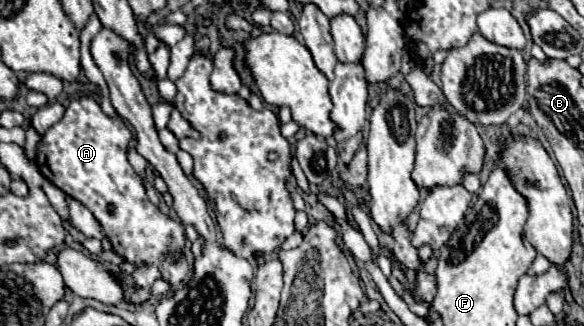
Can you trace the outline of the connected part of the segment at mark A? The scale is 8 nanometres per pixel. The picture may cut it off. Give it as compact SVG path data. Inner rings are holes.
M83 96L79 100L71 100L65 116L41 136L35 162L47 180L93 212L113 250L125 262L135 266L133 280L137 288L127 302L143 304L151 298L151 286L157 280L177 286L191 274L191 270L167 260L173 248L185 246L185 226L149 202L139 176L127 162L129 140L131 130L121 118L107 116L93 98Z

